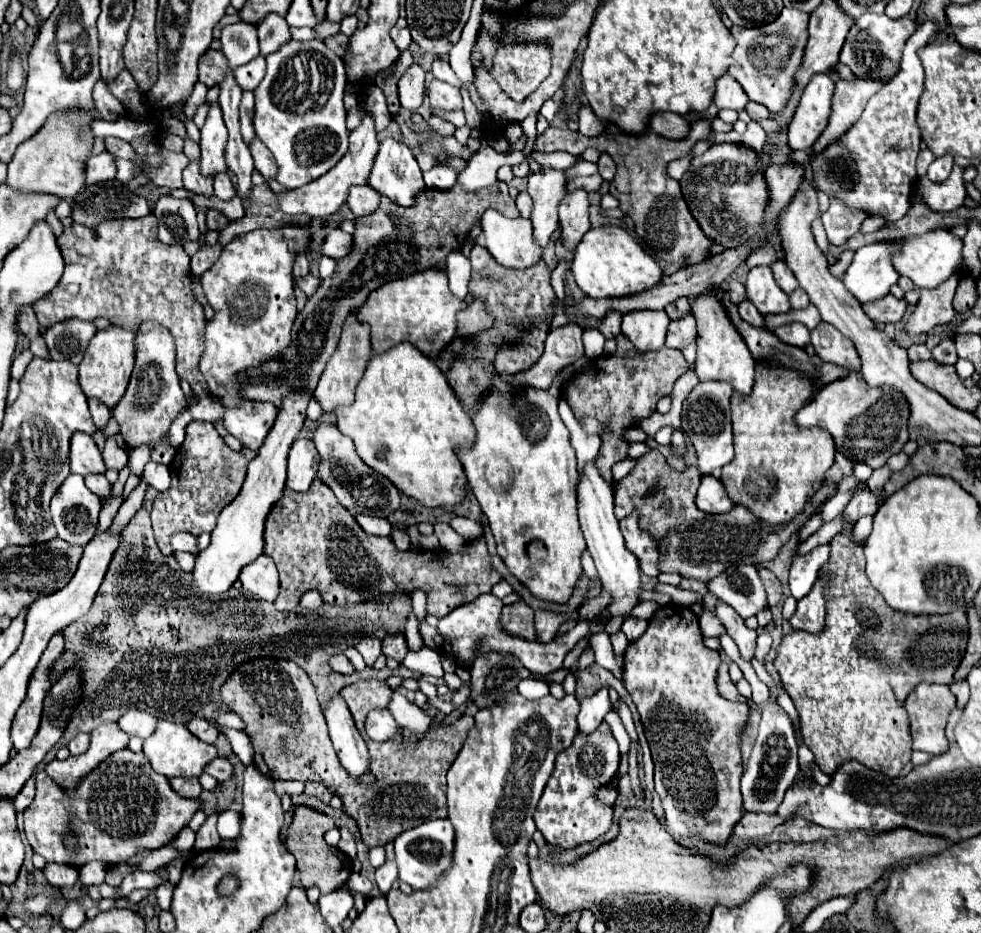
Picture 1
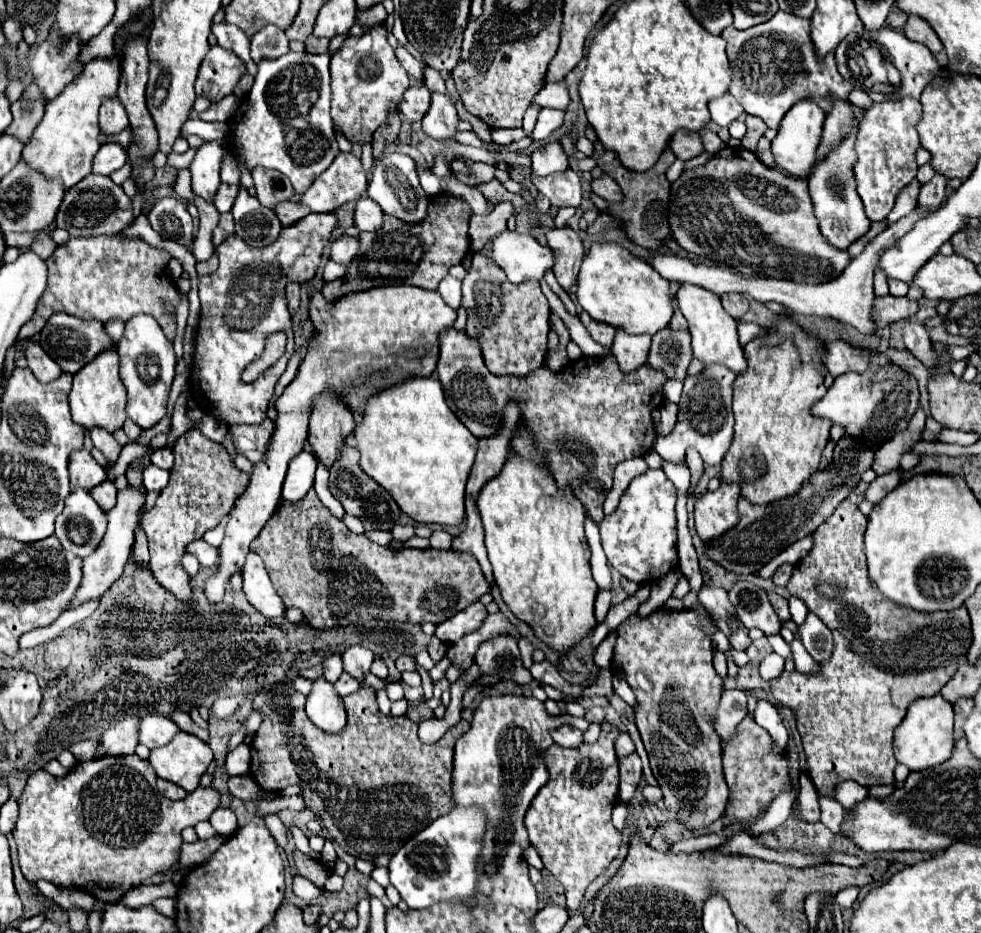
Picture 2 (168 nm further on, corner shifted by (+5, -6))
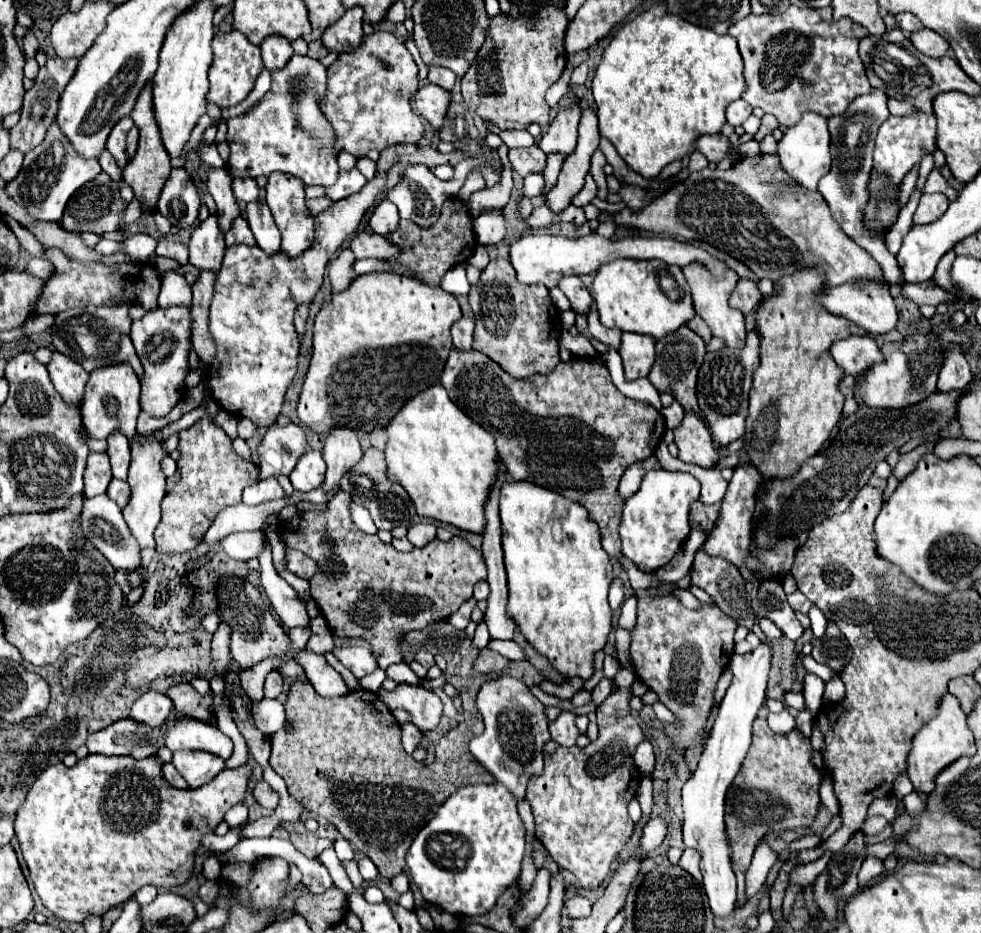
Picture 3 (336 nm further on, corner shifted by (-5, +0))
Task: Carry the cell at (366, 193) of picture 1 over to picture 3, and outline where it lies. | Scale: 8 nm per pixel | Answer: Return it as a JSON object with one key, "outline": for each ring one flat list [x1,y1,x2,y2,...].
{"outline":[[386,199,386,201,382,201,382,203,376,207,374,215,370,217,370,227,372,227,372,231,378,233,378,235,388,235,388,233,396,231,398,221,400,221,400,217,398,217,396,205]]}

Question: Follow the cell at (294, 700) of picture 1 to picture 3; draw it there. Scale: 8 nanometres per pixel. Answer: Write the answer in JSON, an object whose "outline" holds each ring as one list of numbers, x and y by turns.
{"outline":[[294,683,284,707,286,717,292,721,292,731,280,729,272,735,270,767,286,781,288,793,294,799,300,799,308,811,322,815,336,825,344,839,348,839,354,849,370,857,378,873,386,879,404,871,404,857,416,837,416,827,420,831,432,819,440,803,452,795,452,791,464,785,494,781,494,777,484,771,468,749,470,739,484,729,482,719,464,719,458,727,448,731,436,745,436,761,430,767,424,767,404,751,400,725,376,693,360,689,342,697,322,699,310,683]]}

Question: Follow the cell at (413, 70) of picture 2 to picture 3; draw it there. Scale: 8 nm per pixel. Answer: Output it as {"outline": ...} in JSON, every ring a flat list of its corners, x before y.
{"outline":[[430,67,428,69,428,81,446,89,446,91,452,91,456,75,452,71,448,71,446,67]]}

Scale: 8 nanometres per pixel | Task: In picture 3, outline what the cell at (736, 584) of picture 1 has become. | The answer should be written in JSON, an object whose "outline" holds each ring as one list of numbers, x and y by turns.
{"outline":[[762,581,760,589,758,589,758,601,760,601,758,603,760,615,774,621,790,641,798,641,802,637,804,627,800,625,792,607,788,605,786,593,780,583]]}

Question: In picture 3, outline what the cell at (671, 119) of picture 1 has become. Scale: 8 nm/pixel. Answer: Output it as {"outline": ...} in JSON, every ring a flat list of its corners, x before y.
{"outline":[[722,133,698,137,696,149,698,149,702,155,706,155,706,159,712,161,712,163,718,163,718,161,722,161,726,155,732,153,732,145,730,145,728,137,724,137]]}

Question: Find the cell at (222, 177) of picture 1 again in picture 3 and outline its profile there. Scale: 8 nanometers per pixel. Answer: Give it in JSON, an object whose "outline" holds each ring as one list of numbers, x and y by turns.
{"outline":[[234,179,232,191,234,191,234,197,238,201,244,201,244,203,258,199,258,185,254,179]]}

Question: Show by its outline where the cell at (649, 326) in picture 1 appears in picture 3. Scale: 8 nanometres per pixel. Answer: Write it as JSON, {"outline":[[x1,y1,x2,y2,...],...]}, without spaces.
{"outline":[[622,335,620,357,624,365,626,381,634,381,640,377,648,377,648,371,654,363,654,339,648,335]]}

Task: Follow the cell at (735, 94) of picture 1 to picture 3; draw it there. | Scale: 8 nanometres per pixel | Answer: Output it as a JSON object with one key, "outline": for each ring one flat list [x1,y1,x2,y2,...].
{"outline":[[742,99,730,103,728,109,726,109,726,117,728,117,728,123,730,123,732,127,742,125,750,115,752,115,752,107,750,107,746,101,742,101]]}

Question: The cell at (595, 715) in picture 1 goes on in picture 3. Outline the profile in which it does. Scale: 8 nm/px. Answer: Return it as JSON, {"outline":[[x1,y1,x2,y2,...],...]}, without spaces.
{"outline":[[562,711,556,721,550,723,550,737,552,741,560,743,562,747,572,747,576,743,576,737,580,735,574,725,576,715,570,711]]}

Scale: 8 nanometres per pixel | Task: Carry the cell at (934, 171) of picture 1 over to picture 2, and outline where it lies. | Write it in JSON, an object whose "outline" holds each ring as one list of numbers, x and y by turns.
{"outline":[[936,173,928,183,922,185,918,205,922,205,924,209,932,209,932,211,938,209,946,197,946,183,948,183,948,177,944,177,942,173]]}

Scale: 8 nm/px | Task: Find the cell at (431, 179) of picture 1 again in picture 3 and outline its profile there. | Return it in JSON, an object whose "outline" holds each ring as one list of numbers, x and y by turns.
{"outline":[[530,173,530,175,524,179,524,195,526,195,526,197,542,195,542,189,544,189,544,177,542,177,540,173]]}

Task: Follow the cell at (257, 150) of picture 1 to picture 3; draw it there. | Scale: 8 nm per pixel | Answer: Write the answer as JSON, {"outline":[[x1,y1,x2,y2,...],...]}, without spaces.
{"outline":[[270,175,266,185,266,203,272,211,276,227,282,233,282,253,296,259,314,243,314,217,304,205,304,185,300,185,300,179,292,179,292,175]]}

